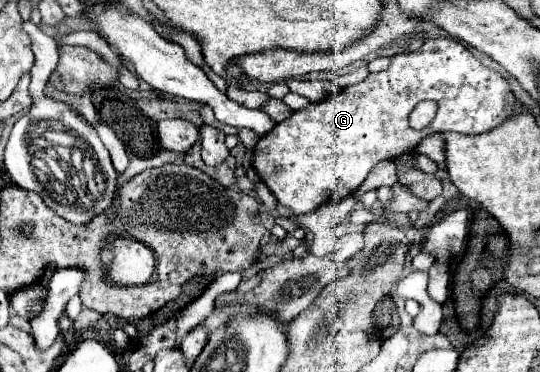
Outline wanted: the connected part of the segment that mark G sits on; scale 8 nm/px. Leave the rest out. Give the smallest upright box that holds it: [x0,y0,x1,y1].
[252,37,514,217]

